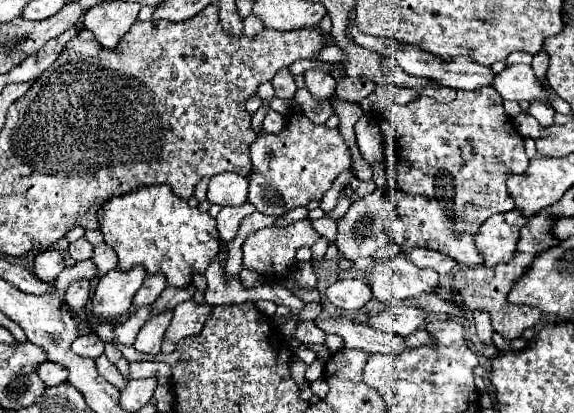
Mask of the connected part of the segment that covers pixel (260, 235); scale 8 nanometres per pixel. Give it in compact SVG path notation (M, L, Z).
M299 220L289 226L281 226L281 228L273 226L273 228L257 230L251 236L247 236L243 242L243 264L245 264L245 268L261 274L269 282L281 282L293 272L295 262L297 262L297 258L295 258L297 250L303 246L313 246L317 242L317 238L319 238L319 234L313 230L309 220Z

